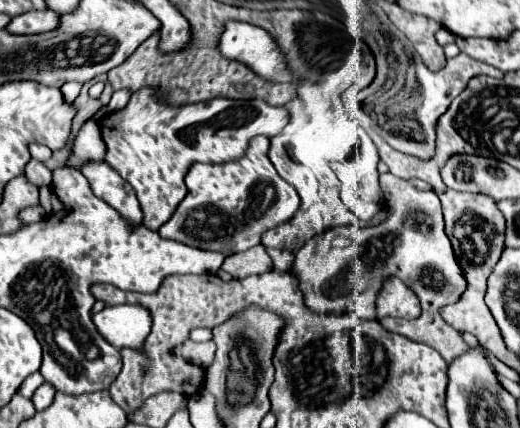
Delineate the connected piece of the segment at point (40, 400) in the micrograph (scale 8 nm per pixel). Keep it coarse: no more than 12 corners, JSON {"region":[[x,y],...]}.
{"region":[[41,384],[33,394],[33,404],[43,410],[51,404],[55,388]]}

